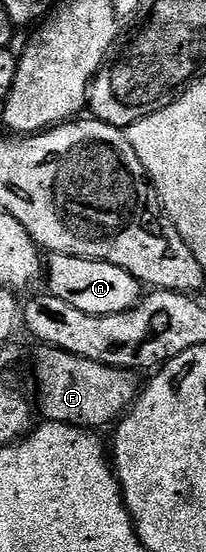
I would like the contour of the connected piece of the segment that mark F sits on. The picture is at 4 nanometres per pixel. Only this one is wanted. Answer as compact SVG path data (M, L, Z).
M48 345L40 348L33 363L33 375L37 378L39 411L46 420L54 423L69 423L73 427L101 429L116 424L125 412L137 402L138 376L119 367L108 367Z

